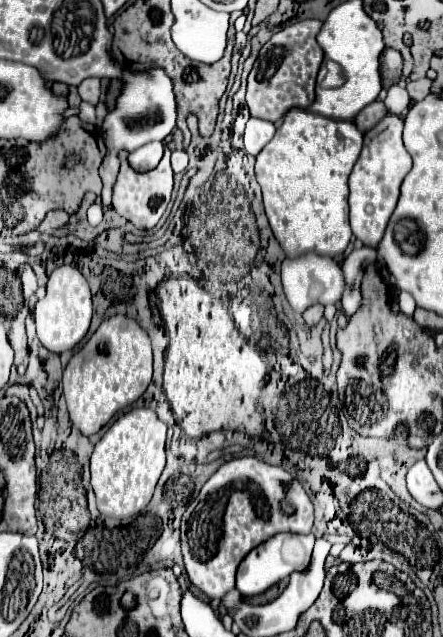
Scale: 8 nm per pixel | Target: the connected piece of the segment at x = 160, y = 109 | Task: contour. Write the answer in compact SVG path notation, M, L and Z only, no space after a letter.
M151 68L149 72L129 72L125 70L123 74L123 90L121 96L117 98L117 106L113 112L107 114L103 126L101 126L101 134L107 146L107 154L103 158L103 164L99 168L99 176L103 180L103 206L109 208L111 206L111 196L113 196L113 184L117 180L117 172L119 172L119 158L117 152L119 150L137 150L139 146L153 142L153 140L165 140L173 128L175 128L175 96L173 96L173 84L169 80L169 76L161 70L161 68Z

